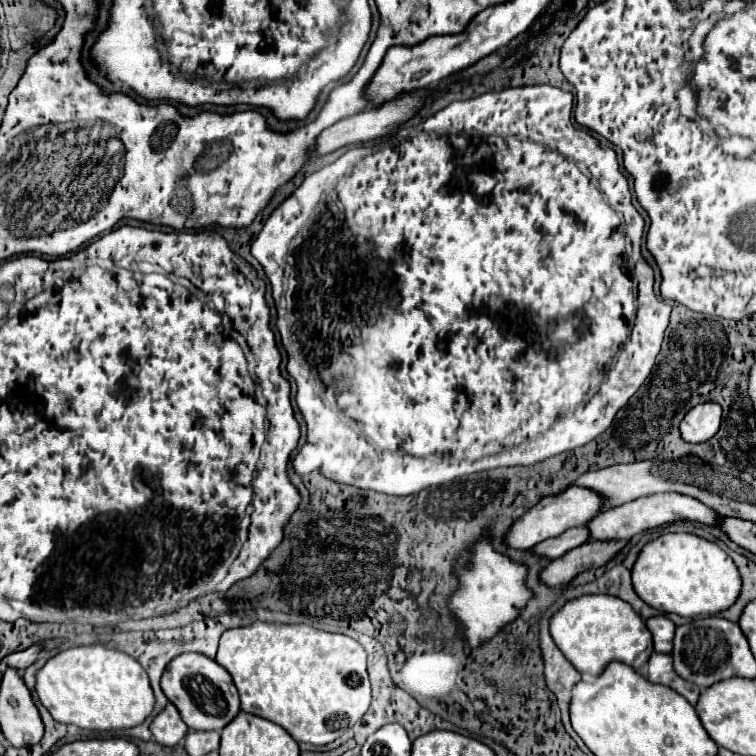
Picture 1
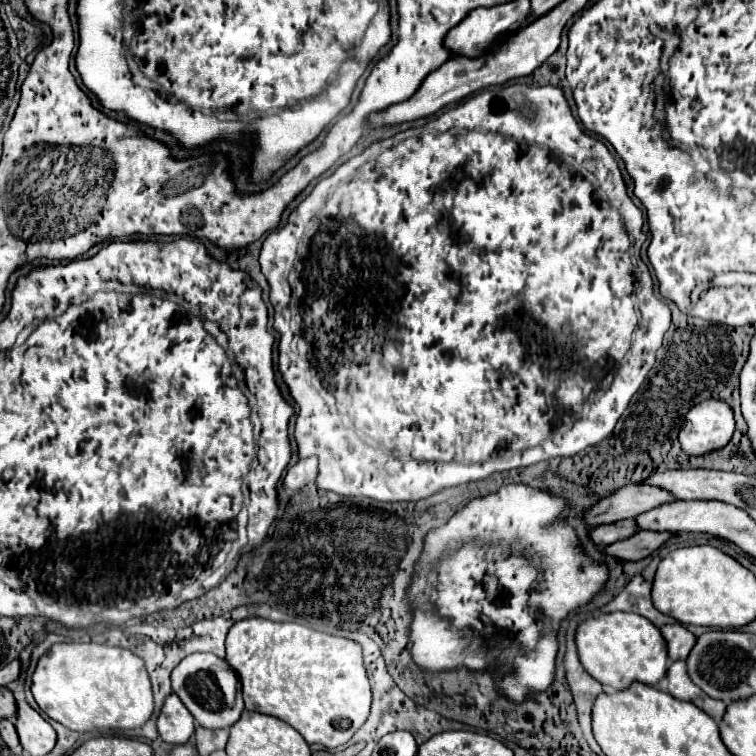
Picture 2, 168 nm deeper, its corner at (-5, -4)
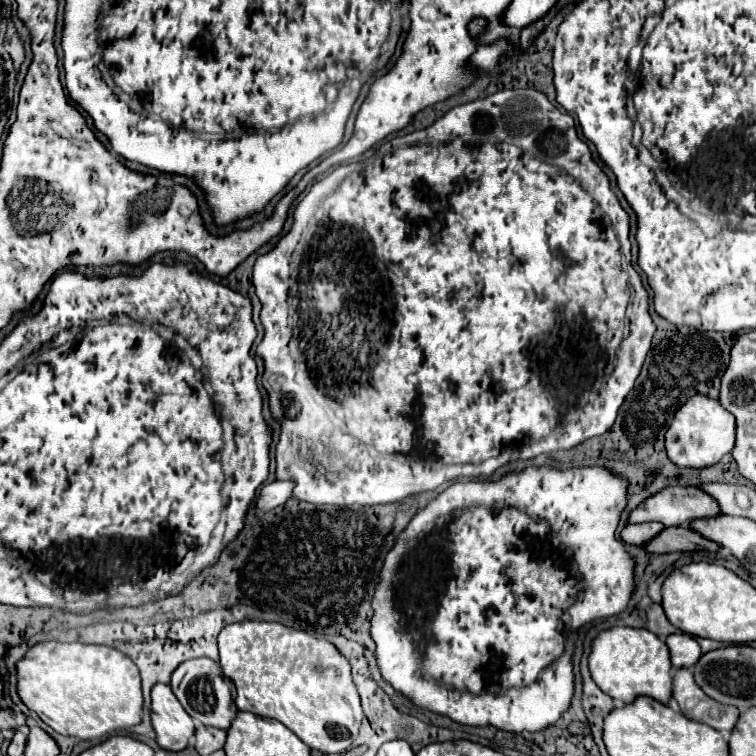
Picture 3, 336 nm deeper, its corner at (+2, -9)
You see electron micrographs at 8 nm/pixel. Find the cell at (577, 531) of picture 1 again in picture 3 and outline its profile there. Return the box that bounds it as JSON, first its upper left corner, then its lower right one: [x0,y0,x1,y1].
[622,522,666,544]

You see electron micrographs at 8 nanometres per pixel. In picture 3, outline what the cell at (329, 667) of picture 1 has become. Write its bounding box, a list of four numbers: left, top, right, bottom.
[218,620,362,754]

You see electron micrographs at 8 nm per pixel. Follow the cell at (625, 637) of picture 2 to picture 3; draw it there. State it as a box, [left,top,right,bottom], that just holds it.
[588,626,672,704]

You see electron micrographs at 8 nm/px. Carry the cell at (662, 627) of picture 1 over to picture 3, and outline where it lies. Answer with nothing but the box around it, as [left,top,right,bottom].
[666,634,702,668]

